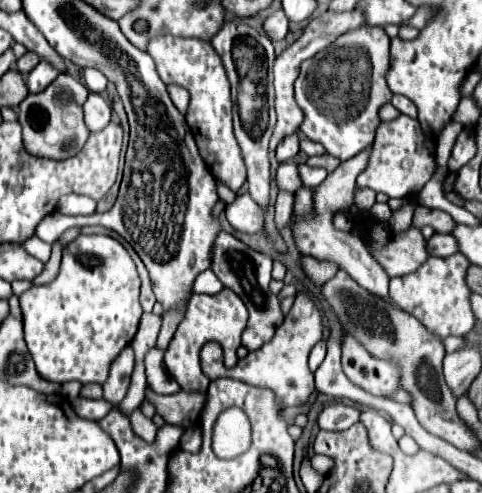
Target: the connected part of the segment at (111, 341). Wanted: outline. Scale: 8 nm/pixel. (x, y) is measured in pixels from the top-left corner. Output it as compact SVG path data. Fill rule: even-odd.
M79 236L69 248L63 252L61 268L57 278L45 286L33 286L19 296L23 324L29 328L25 332L25 342L29 352L35 360L37 372L51 382L65 384L69 380L77 380L81 384L103 384L107 378L109 364L117 358L117 352L131 344L133 336L137 334L139 318L141 318L141 304L139 304L139 274L135 262L131 260L129 252L111 236Z

